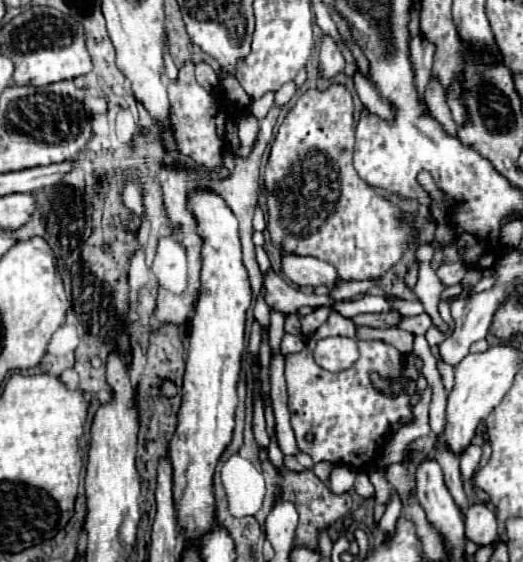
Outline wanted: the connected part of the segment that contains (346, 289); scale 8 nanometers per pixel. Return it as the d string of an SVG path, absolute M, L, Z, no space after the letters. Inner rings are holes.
M371 279L371 281L347 281L347 283L343 283L339 289L333 289L333 291L329 293L329 297L331 297L333 301L349 299L349 297L353 297L353 295L357 295L357 293L365 293L367 289L375 287L377 281L379 281L379 279Z

